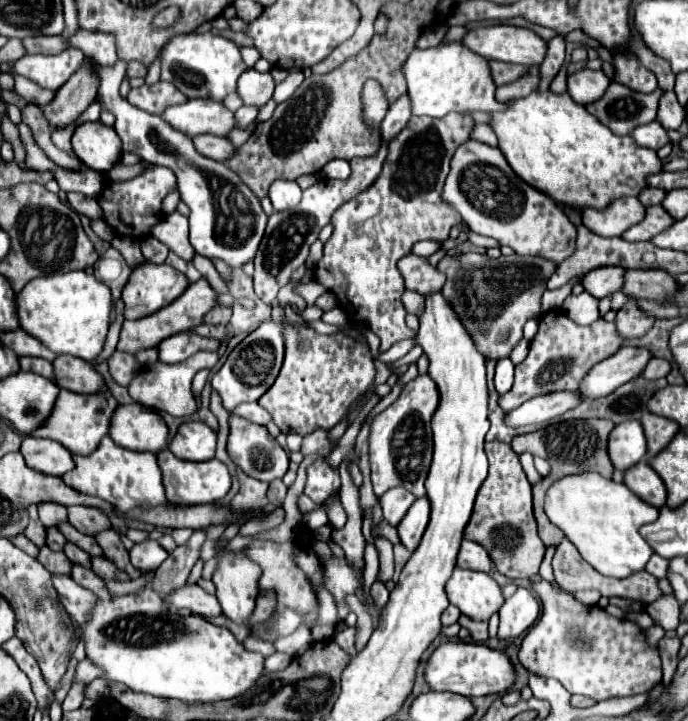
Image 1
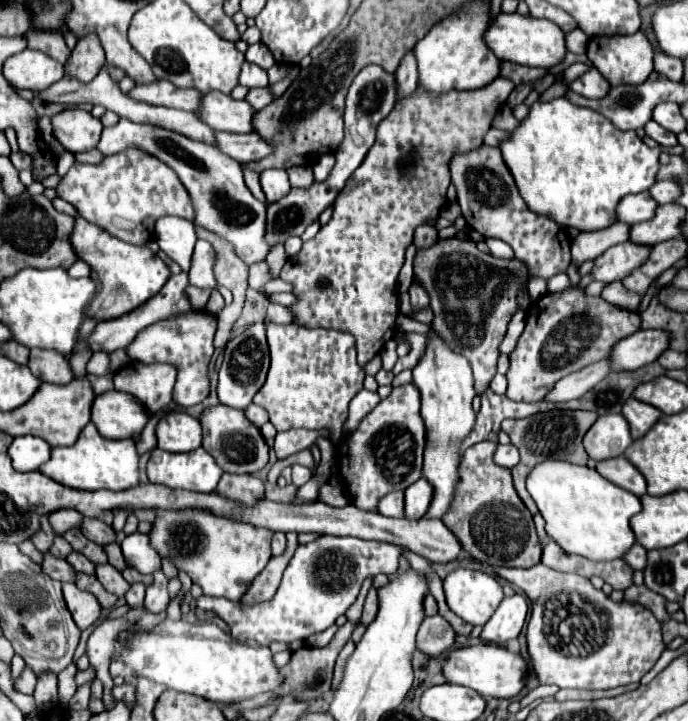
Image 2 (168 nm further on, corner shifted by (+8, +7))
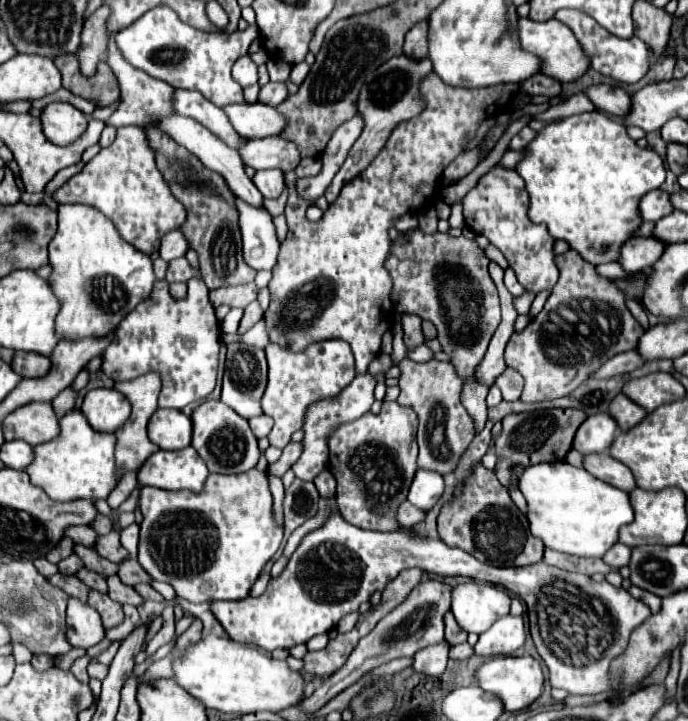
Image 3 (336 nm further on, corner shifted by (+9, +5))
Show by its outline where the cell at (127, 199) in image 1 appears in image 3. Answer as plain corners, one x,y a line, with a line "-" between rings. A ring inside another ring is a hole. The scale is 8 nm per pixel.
138,126
118,128
116,140
108,148
102,148
80,174
72,176
54,198
60,204
78,202
98,208
116,224
122,238
144,254
156,252
162,236
168,230
180,228
186,220
184,206
170,194
162,174
154,166
154,152
148,146
144,128

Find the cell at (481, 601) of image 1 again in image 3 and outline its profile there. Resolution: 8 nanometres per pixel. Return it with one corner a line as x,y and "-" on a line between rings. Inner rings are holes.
472,580
454,588
452,614
462,630
482,634
510,612
510,602
506,590

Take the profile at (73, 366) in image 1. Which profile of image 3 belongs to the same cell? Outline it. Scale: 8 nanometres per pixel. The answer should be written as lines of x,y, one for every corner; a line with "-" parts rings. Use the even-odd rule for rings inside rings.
16,352
10,366
22,378
40,378
48,374
50,358
34,352

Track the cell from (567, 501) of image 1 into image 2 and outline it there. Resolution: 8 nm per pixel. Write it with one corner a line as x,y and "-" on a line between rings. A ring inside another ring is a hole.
549,460
531,470
527,490
545,518
547,534
569,554
597,562
623,558
635,544
629,518
641,512
641,500
603,478
595,468

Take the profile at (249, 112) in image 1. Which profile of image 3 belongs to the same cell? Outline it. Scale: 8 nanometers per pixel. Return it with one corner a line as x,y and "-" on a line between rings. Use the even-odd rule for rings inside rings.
268,82
260,90
260,102
266,102
270,106
278,106
288,96
288,88
284,82

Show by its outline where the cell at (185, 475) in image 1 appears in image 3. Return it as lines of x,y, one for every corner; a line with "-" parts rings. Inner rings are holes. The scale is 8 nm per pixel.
188,446
174,452
158,450
156,454
152,454
138,472
138,484
164,490
198,490
204,486
206,476
206,464
198,456
198,452

